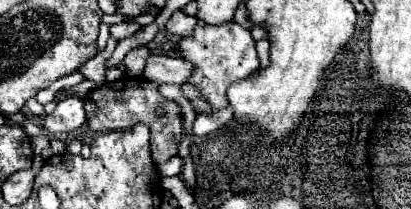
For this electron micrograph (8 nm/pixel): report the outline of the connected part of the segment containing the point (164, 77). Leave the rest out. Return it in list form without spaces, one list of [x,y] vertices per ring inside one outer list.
[[[149,55],[145,69],[143,69],[143,79],[149,79],[151,83],[177,83],[183,85],[185,79],[191,75],[193,67],[185,59],[177,57],[165,57],[165,55]]]

